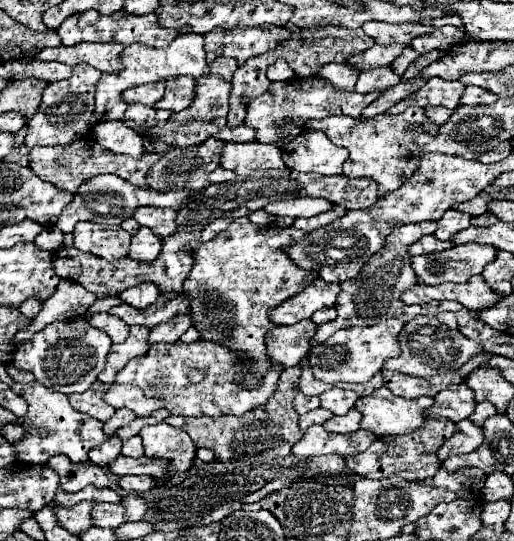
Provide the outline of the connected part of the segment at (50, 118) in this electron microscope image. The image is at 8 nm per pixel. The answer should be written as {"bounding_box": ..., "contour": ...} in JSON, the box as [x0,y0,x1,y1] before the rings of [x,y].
{"bounding_box":[25,64,101,150],"contour":[[[77,64],[73,68],[73,76],[67,80],[59,80],[49,84],[43,90],[43,102],[39,112],[27,122],[27,138],[25,146],[31,150],[33,146],[67,146],[79,138],[85,138],[93,126],[95,118],[95,84],[99,82],[101,72],[93,66]]]}

